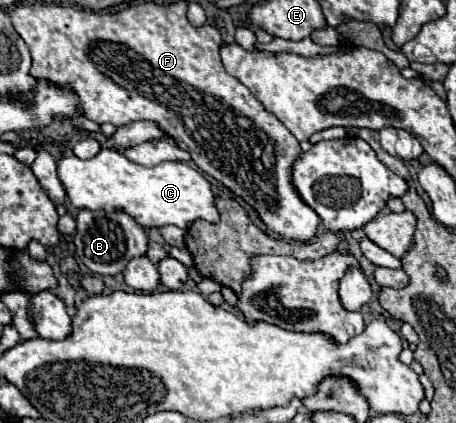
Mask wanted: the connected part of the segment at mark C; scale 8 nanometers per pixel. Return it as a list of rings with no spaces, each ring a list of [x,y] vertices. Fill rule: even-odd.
[[[102,148],[90,160],[80,160],[76,156],[62,158],[58,162],[58,176],[60,176],[60,182],[66,188],[66,194],[68,194],[70,202],[76,208],[90,208],[90,210],[100,210],[102,208],[106,212],[124,210],[126,214],[130,214],[144,228],[152,228],[152,226],[162,228],[162,226],[174,224],[182,230],[186,230],[188,226],[192,226],[194,220],[208,220],[208,222],[220,220],[220,212],[216,208],[216,196],[212,192],[212,184],[208,182],[208,178],[198,168],[192,168],[188,162],[162,162],[158,166],[148,168],[148,166],[130,162],[126,156],[122,156],[116,150]]]

